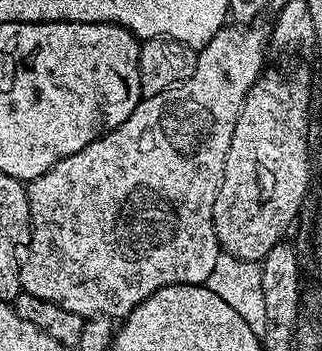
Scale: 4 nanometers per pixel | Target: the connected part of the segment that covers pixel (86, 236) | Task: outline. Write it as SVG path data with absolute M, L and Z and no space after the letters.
M263 23L224 24L223 29L217 31L213 39L205 43L203 49L198 50L197 67L189 79L169 87L169 91L161 91L161 95L143 97L137 103L133 115L129 115L129 119L125 119L121 127L110 129L93 143L81 147L81 151L61 159L52 169L45 171L45 175L26 182L31 216L31 243L27 246L19 266L19 283L22 292L37 295L37 299L45 299L49 303L57 303L57 307L65 307L65 311L73 311L85 319L97 316L122 319L145 299L149 299L149 295L161 291L161 287L206 283L221 252L219 237L215 234L213 223L213 203L221 187L221 179L225 171L225 155L229 155L233 127L237 127L237 119L243 110L247 93L255 85L255 80L264 72L263 52L268 52L268 49L269 29L268 26L263 26Z

